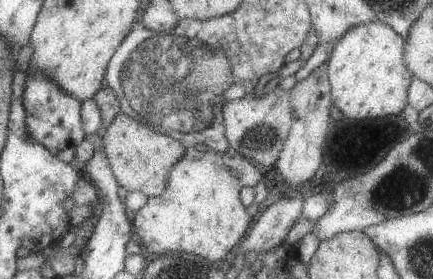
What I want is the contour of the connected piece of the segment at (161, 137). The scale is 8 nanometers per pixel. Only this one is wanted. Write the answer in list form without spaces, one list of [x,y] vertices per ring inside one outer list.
[[[123,111],[119,112],[113,124],[107,128],[103,138],[106,153],[120,185],[129,192],[144,192],[148,197],[161,196],[167,190],[172,168],[187,151],[180,140],[169,134],[153,132],[153,128],[146,126],[146,122],[127,116]]]

